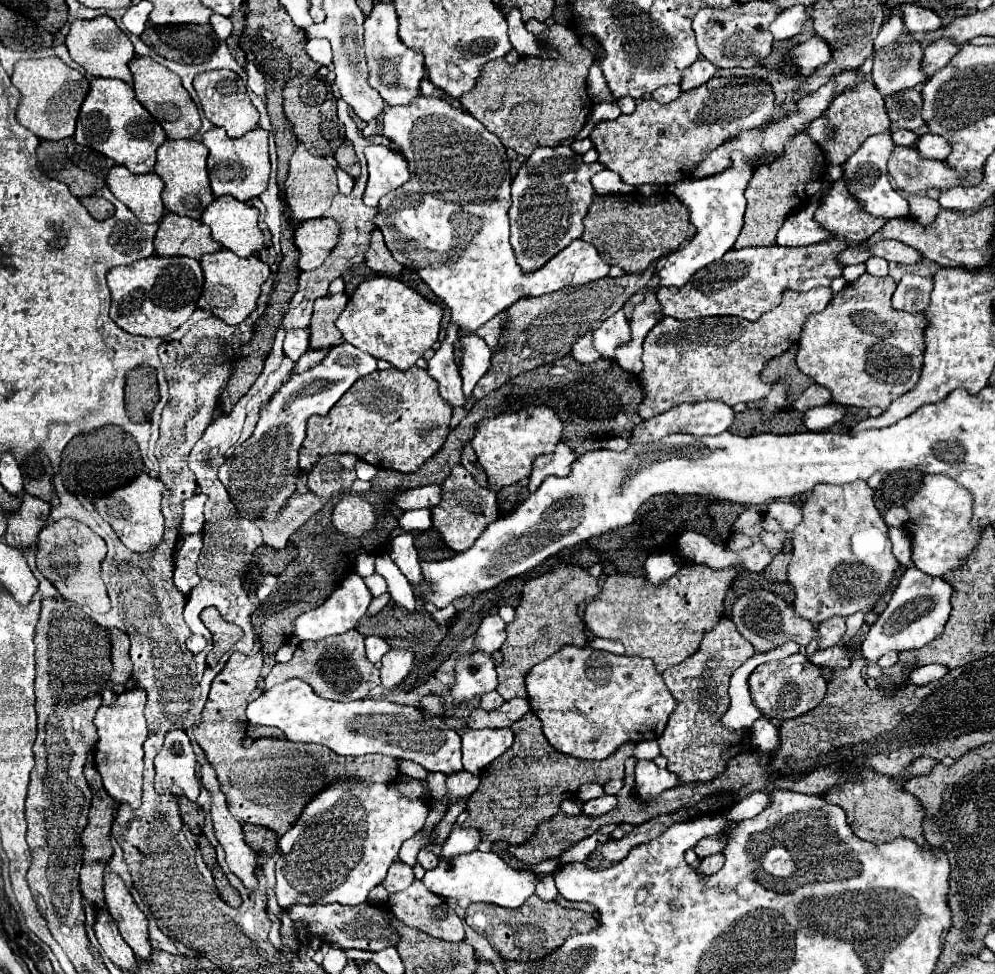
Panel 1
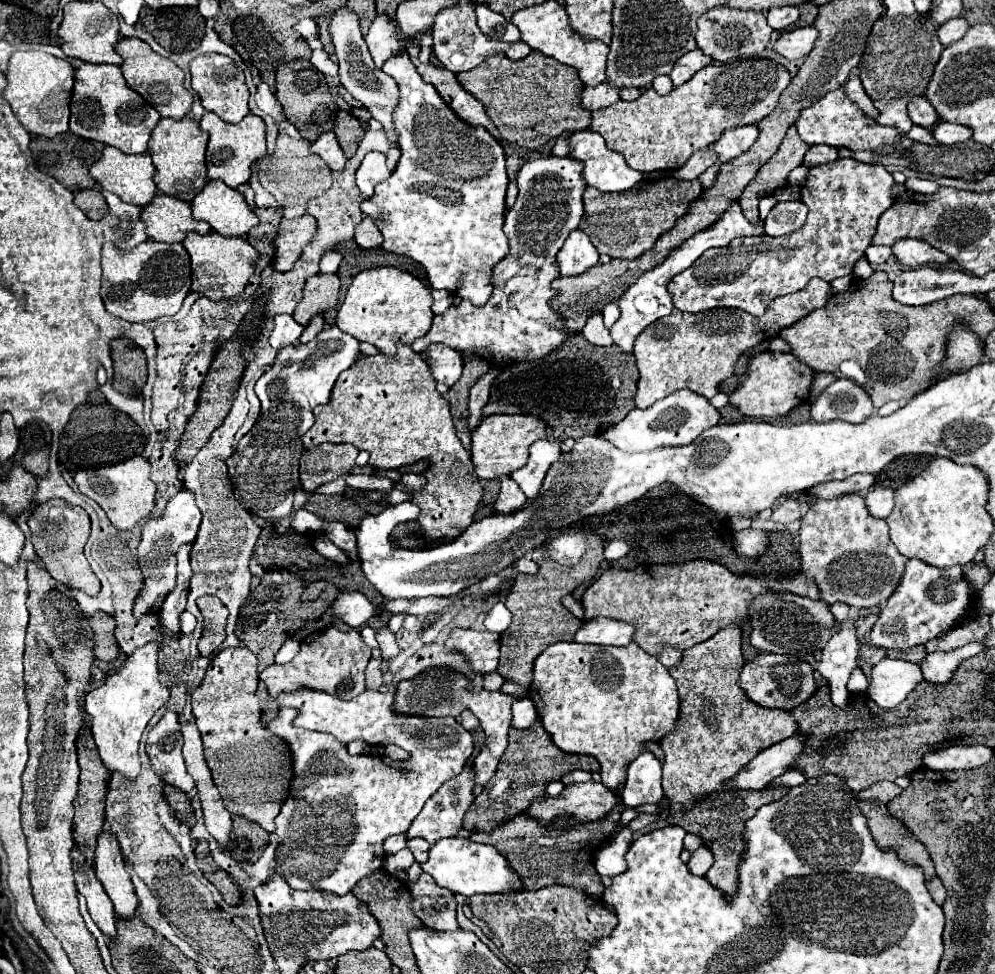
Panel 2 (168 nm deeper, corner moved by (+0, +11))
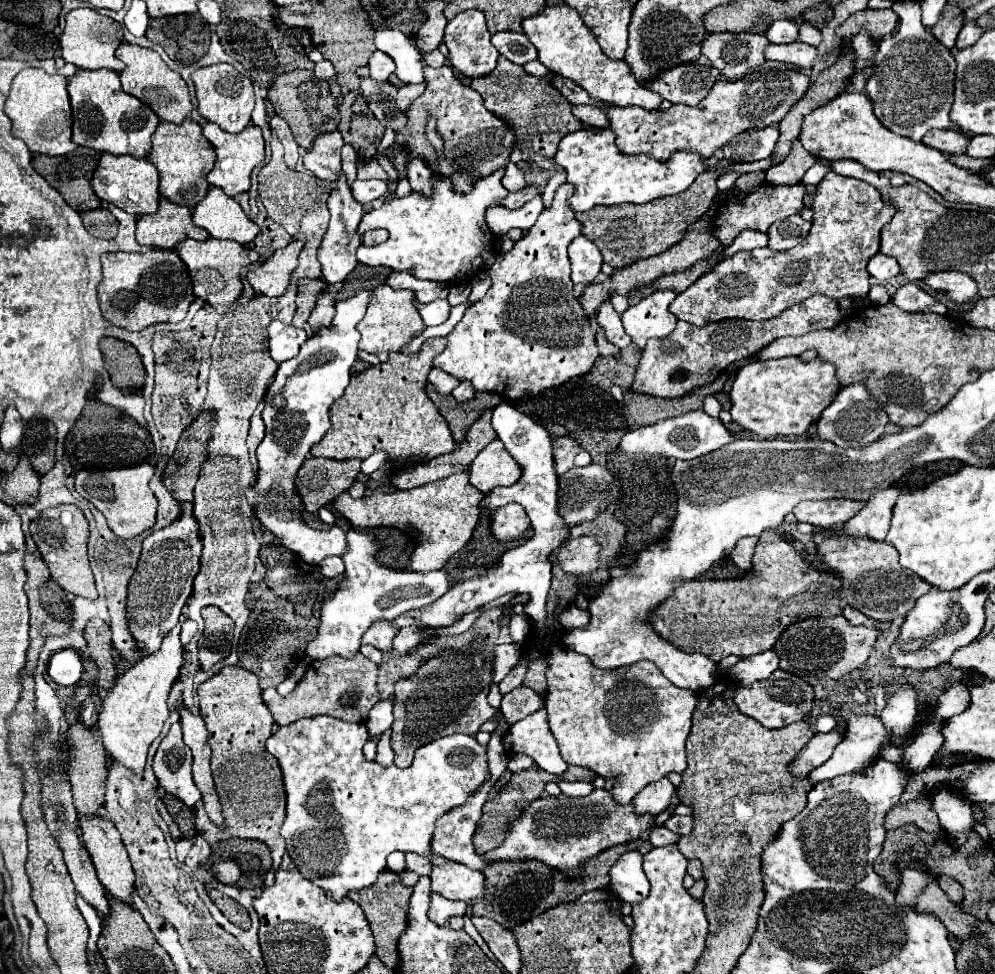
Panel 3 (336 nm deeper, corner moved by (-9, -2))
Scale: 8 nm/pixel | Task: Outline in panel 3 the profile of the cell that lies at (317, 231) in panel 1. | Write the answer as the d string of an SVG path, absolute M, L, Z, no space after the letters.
M292 241L288 247L278 249L272 257L268 257L260 267L250 269L246 273L246 279L252 285L252 289L258 295L280 297L288 287L288 279L298 263L302 245L304 241Z

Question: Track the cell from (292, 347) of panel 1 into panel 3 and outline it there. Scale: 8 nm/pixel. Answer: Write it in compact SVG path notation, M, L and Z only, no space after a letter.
M272 321L268 327L268 335L270 335L270 357L276 363L296 357L300 345L308 339L304 329L286 325L282 321Z

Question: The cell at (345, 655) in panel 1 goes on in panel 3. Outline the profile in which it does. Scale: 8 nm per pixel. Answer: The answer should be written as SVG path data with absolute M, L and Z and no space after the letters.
M358 653L352 659L328 657L310 663L304 679L298 683L292 695L282 697L278 695L276 689L270 687L262 691L262 699L270 709L274 723L278 725L290 725L298 719L318 715L330 715L350 723L366 723L370 709L380 701L380 693L376 689L376 677L378 677L378 665L366 659L362 653Z

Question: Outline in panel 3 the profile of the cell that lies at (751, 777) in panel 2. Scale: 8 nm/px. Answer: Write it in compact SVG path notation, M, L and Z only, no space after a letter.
M834 727L828 733L814 733L814 737L806 743L806 747L798 753L792 763L792 775L806 777L812 769L820 767L824 761L830 759L834 747L844 739L844 731Z

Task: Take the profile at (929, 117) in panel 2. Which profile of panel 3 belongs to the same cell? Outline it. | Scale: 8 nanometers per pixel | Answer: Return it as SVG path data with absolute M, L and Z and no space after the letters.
M932 129L924 135L922 143L934 147L946 155L964 155L964 147L968 147L968 135L956 129Z

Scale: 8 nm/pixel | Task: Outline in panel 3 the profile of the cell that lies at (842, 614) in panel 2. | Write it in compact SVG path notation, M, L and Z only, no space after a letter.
M846 605L844 609L842 609L842 615L852 623L852 625L862 625L868 617L866 615L862 615L858 609L854 609L852 605Z

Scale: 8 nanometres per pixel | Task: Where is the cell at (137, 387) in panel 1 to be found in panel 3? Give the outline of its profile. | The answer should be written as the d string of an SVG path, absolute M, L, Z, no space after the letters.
M112 337L100 339L100 351L114 387L118 387L122 393L138 393L146 379L138 351L130 343Z

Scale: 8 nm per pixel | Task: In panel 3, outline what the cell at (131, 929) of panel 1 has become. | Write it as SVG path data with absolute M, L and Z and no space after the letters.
M100 815L96 817L80 817L78 819L78 827L82 831L82 841L92 857L92 863L96 867L96 873L100 877L100 883L104 885L106 893L112 895L114 899L132 905L130 895L134 891L134 871L126 853L126 847L122 843L122 837L118 833L118 829L108 821L108 819L100 819Z

